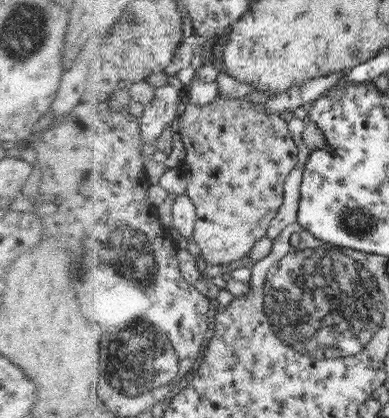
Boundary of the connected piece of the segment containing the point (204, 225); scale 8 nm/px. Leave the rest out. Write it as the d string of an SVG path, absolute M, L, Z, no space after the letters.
M219 95L213 104L207 106L199 106L187 99L184 108L180 119L191 165L186 175L188 194L198 211L194 242L203 249L202 255L217 265L245 259L259 240L268 236L268 229L286 200L287 177L292 175L299 163L299 147L289 131L289 121L281 114L273 114L267 103L255 105L247 98L229 99Z

